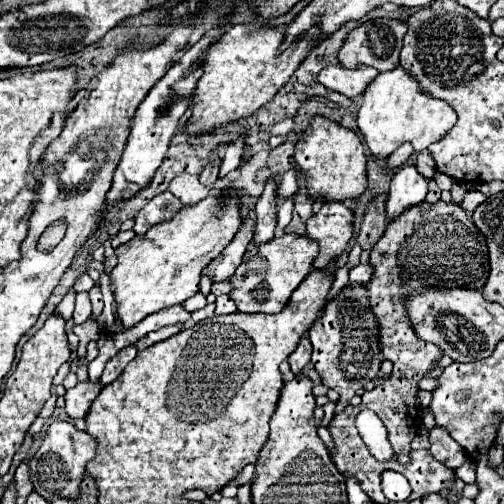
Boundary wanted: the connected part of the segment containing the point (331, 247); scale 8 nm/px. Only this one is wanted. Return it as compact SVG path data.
M324 202L320 212L306 222L306 236L320 246L314 258L314 268L326 268L330 260L338 258L352 238L354 214L342 202Z

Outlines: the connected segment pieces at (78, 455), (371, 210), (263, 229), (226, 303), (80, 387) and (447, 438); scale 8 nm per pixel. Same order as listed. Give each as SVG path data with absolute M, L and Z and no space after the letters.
M64 420L50 422L38 452L28 462L34 490L46 500L76 498L80 490L80 482L86 472L86 464L94 458L94 452L96 452L96 440L88 432L78 430L72 422L64 422Z
M378 194L368 202L368 210L364 214L364 222L358 234L358 244L364 250L372 250L372 246L380 240L388 224L386 218L386 194Z
M274 178L266 180L266 190L256 202L256 234L254 234L254 244L262 244L270 238L274 238L274 228L276 228L276 204L278 204L278 182Z
M218 296L216 298L216 314L232 314L232 312L236 312L236 304L234 304L234 300L230 298L230 296Z
M86 380L86 382L78 382L74 388L66 390L66 394L64 394L64 398L66 398L66 406L64 406L66 414L70 418L84 418L90 404L100 394L100 388L102 388L100 380L96 380L96 382Z
M434 426L430 430L430 452L436 460L444 462L450 468L458 468L466 462L466 454L462 446L446 432L446 428Z

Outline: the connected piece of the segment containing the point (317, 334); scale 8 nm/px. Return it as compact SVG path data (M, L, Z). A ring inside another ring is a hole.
M366 284L344 286L328 304L324 306L320 318L308 330L312 342L312 364L322 378L322 384L334 388L340 394L336 402L336 414L342 412L364 384L378 376L380 364L384 360L380 350L380 326L374 312L370 312L370 302L366 300Z

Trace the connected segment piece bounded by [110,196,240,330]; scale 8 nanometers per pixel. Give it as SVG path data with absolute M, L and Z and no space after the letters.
M204 198L194 206L184 206L174 220L152 226L146 234L134 236L116 248L118 264L110 272L110 288L116 304L116 318L128 330L148 314L182 304L198 292L200 272L214 260L234 238L240 228L238 200Z

